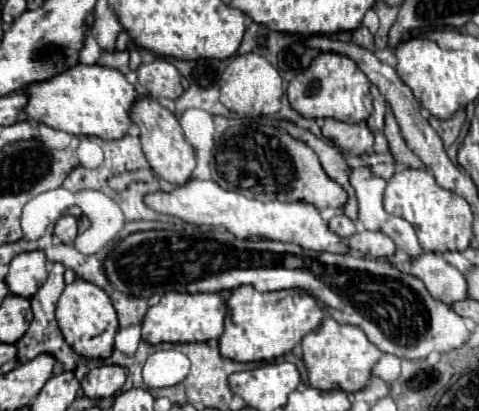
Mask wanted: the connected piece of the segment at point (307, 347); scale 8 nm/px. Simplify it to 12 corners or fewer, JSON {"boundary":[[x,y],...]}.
{"boundary":[[325,318],[301,340],[309,384],[359,392],[383,352]]}

